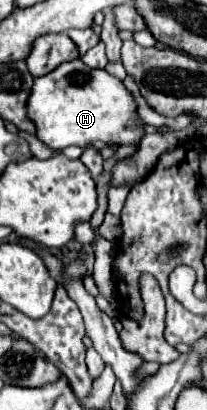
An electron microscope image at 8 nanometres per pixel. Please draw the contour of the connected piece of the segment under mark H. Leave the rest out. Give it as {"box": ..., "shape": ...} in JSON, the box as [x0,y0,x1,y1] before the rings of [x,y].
{"box":[27,59,145,149],"shape":[[[81,59],[61,63],[55,71],[45,77],[37,77],[29,103],[27,115],[37,125],[37,137],[53,149],[63,149],[69,145],[87,147],[93,141],[105,141],[111,145],[137,145],[145,135],[145,123],[137,113],[137,103],[131,91],[123,85],[121,79],[109,75],[105,69],[91,69]]]}

